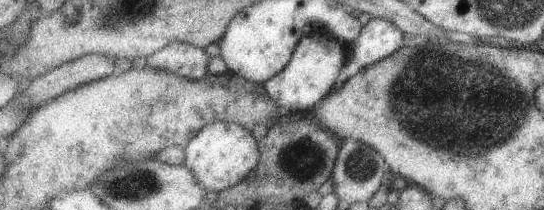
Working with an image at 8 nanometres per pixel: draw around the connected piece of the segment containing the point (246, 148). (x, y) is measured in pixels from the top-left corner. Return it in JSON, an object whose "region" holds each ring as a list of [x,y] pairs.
{"region":[[[215,122],[205,126],[186,146],[186,163],[207,191],[223,191],[252,176],[262,159],[260,141],[246,127],[235,122]]]}

